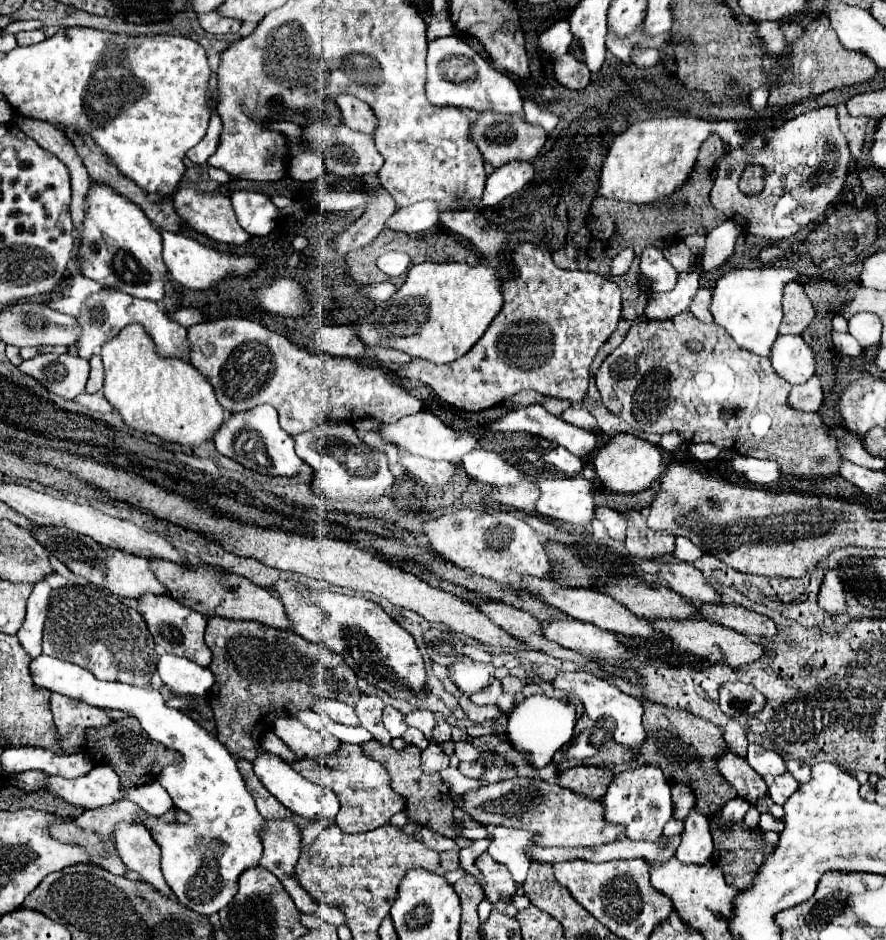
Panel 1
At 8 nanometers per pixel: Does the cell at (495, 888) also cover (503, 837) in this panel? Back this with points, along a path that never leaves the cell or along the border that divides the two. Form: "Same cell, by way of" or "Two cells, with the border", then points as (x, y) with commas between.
Two cells, with the border (487, 851), (494, 860), (501, 862), (510, 870), (516, 884), (520, 886)

